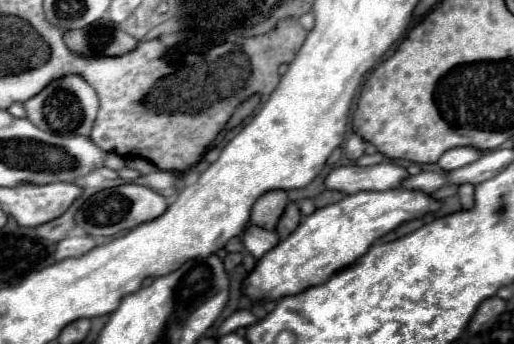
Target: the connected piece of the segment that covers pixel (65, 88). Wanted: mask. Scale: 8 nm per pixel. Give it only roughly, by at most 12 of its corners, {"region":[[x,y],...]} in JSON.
{"region":[[83,78],[51,82],[23,106],[57,136],[89,136],[99,102]]}

